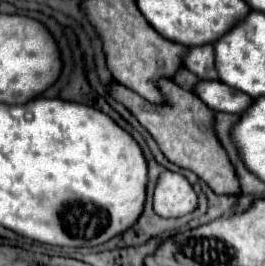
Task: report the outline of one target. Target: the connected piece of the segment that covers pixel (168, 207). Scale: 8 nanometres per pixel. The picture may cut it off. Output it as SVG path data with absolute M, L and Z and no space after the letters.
M166 171L160 175L154 191L154 211L160 217L182 217L198 207L198 195L180 173Z

